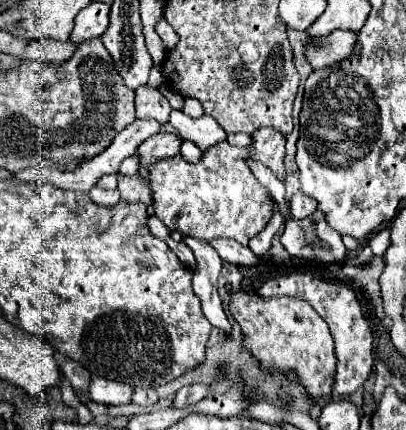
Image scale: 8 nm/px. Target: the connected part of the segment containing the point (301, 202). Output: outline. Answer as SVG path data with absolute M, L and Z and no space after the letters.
M295 193L289 201L289 209L293 213L293 219L305 219L307 215L311 215L317 209L317 205L311 197L307 197L303 193Z

